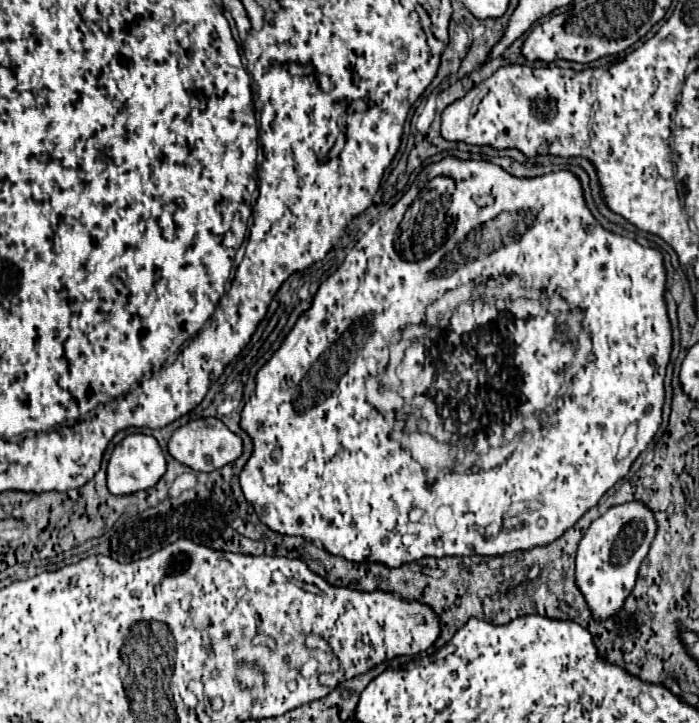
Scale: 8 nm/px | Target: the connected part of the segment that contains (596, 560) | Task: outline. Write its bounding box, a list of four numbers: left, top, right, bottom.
[576,503,656,621]

